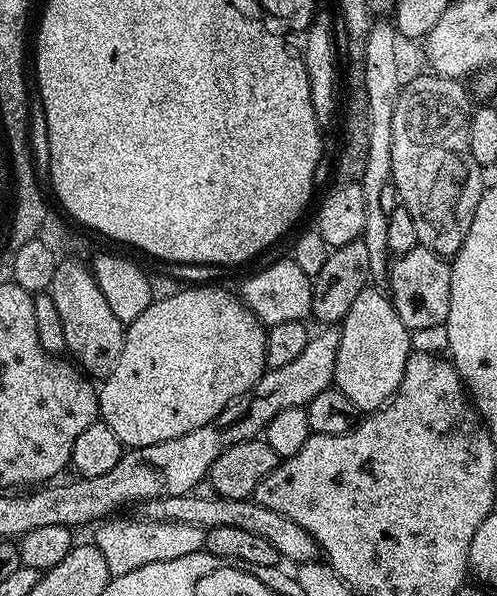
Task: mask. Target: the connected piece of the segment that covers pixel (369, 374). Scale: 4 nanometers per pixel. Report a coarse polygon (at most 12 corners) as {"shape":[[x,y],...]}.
{"shape":[[369,286],[339,325],[334,387],[361,413],[400,388],[410,330]]}

